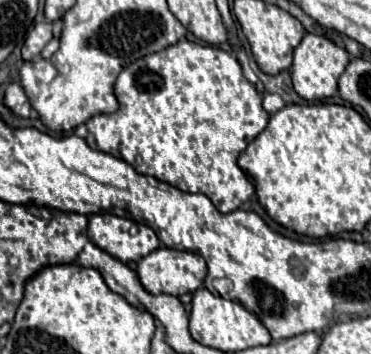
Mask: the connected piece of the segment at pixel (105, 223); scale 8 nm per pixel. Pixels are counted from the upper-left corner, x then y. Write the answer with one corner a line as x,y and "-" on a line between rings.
114,214
90,216
88,234
96,246
122,262
138,262
160,246
150,226

